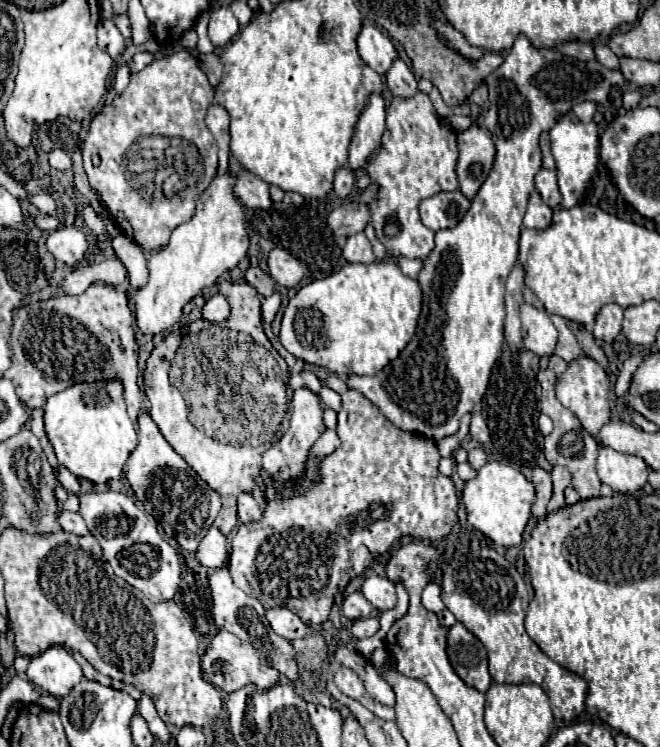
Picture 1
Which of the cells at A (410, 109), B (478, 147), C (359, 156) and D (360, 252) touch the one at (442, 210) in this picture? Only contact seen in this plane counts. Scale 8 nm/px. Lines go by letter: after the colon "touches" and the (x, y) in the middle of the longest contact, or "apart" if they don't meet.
A: touches (430, 197)
B: touches (464, 195)
C: apart
D: apart

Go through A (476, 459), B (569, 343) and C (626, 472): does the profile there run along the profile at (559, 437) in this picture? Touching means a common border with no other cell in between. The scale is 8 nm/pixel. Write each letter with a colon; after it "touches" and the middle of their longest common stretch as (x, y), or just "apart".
A: apart
B: touches (562, 358)
C: touches (595, 466)

